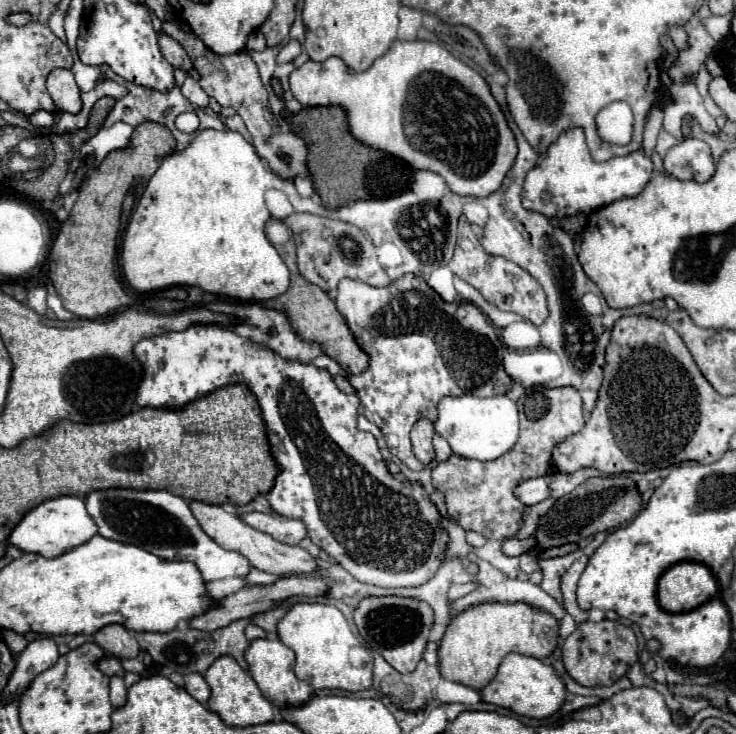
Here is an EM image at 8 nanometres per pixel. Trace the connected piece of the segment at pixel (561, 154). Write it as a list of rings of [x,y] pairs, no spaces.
[[[572,127],[566,129],[552,145],[548,145],[536,167],[528,171],[522,191],[522,205],[546,217],[568,217],[576,215],[578,211],[592,213],[616,199],[638,195],[650,181],[652,171],[654,163],[642,147],[626,157],[612,157],[608,161],[596,163],[588,151],[584,129]]]

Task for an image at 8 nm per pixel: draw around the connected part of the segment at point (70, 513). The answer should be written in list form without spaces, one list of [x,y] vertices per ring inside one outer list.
[[[54,497],[30,509],[12,529],[8,541],[14,547],[22,549],[24,553],[40,553],[44,557],[56,557],[72,547],[88,543],[96,533],[98,533],[96,523],[92,523],[92,517],[86,513],[84,501],[80,497]]]

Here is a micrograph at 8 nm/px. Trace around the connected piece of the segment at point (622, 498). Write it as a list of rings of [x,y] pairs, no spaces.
[[[616,475],[616,477],[592,477],[588,481],[584,481],[582,485],[578,485],[572,493],[560,497],[554,507],[546,513],[540,515],[540,523],[534,531],[534,539],[536,539],[536,549],[550,549],[550,547],[560,547],[566,543],[580,543],[582,539],[596,535],[598,531],[610,531],[610,529],[618,529],[622,523],[630,521],[638,511],[642,509],[642,499],[640,493],[636,489],[636,483],[626,477],[626,475]]]

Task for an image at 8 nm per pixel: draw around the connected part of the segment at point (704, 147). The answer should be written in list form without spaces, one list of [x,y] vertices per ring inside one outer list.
[[[686,137],[664,155],[664,171],[676,179],[692,179],[704,183],[714,173],[714,159],[708,143],[696,137]]]

